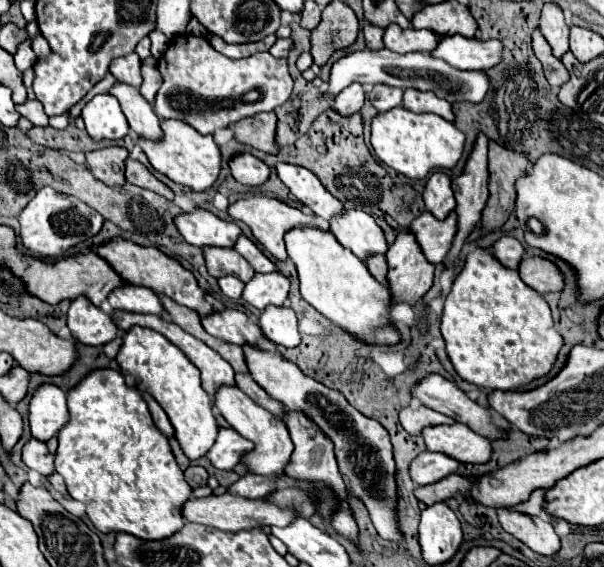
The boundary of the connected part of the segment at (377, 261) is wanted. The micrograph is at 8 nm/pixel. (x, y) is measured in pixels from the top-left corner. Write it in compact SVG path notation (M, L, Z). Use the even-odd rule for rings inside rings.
M382 255L370 257L370 259L366 261L366 265L368 265L368 271L372 273L372 277L374 277L378 283L382 283L384 287L390 287L390 285L388 285L388 277L386 277L388 265L386 265L386 259L384 259Z

